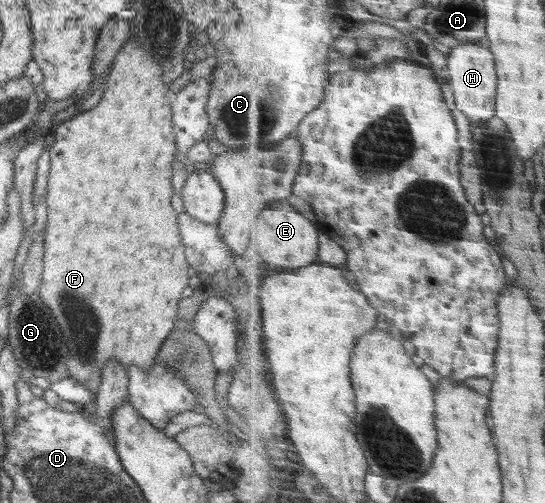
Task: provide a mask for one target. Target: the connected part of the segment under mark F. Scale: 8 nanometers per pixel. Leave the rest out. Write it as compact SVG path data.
M137 39L126 41L115 55L115 60L108 70L107 76L101 81L104 83L102 97L96 106L76 118L67 118L61 124L54 126L54 144L48 147L50 155L50 169L46 205L48 222L46 222L46 245L44 245L44 265L40 285L40 299L52 309L55 320L63 331L64 339L68 344L68 358L66 358L66 371L68 378L80 380L92 393L93 402L96 401L97 391L101 382L102 369L110 361L110 357L120 363L123 368L136 365L144 373L157 361L158 353L165 339L172 333L175 321L178 320L178 299L182 289L189 285L189 277L193 273L185 259L184 245L180 241L178 231L177 212L172 209L170 199L173 194L173 169L176 166L174 155L176 153L173 111L171 110L171 96L169 86L162 77L160 64L140 45Z

